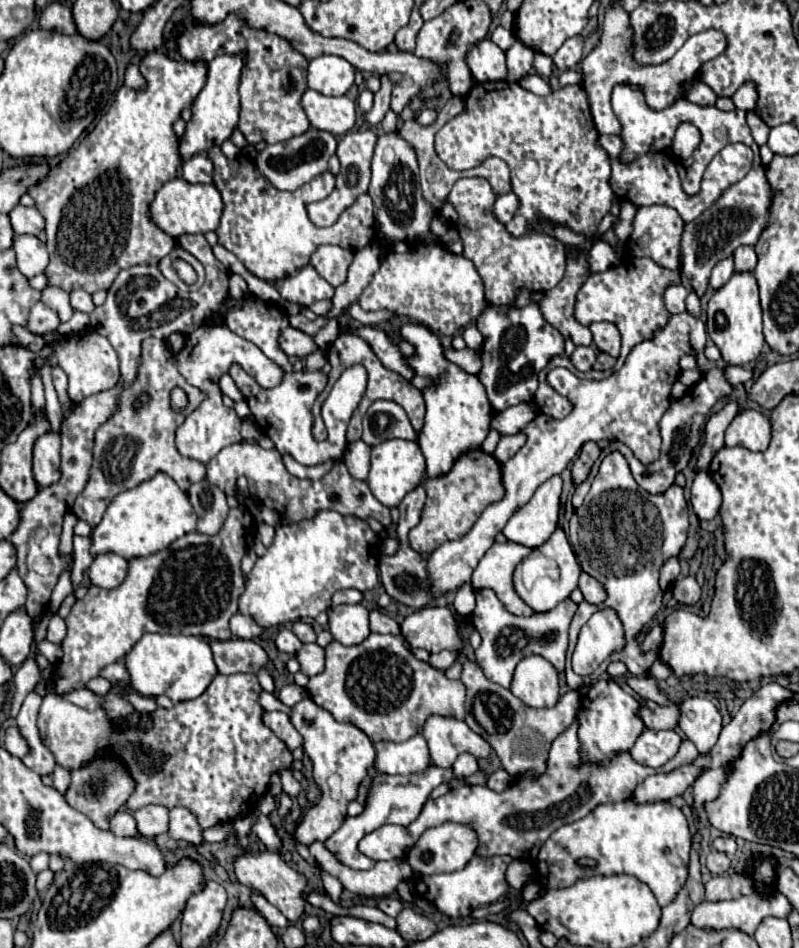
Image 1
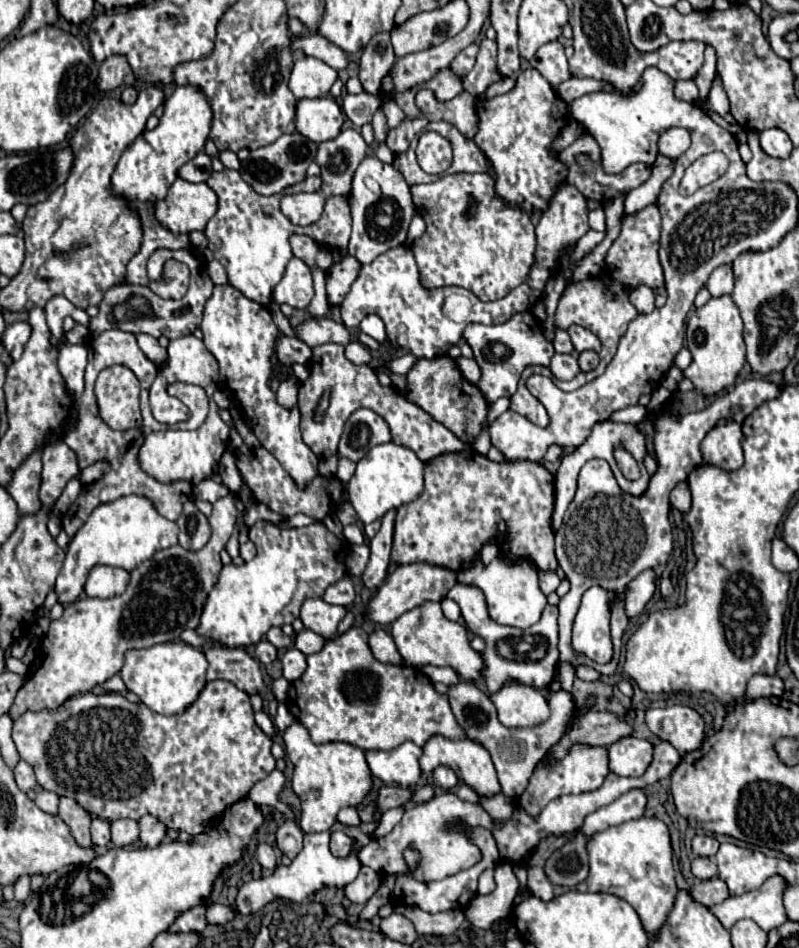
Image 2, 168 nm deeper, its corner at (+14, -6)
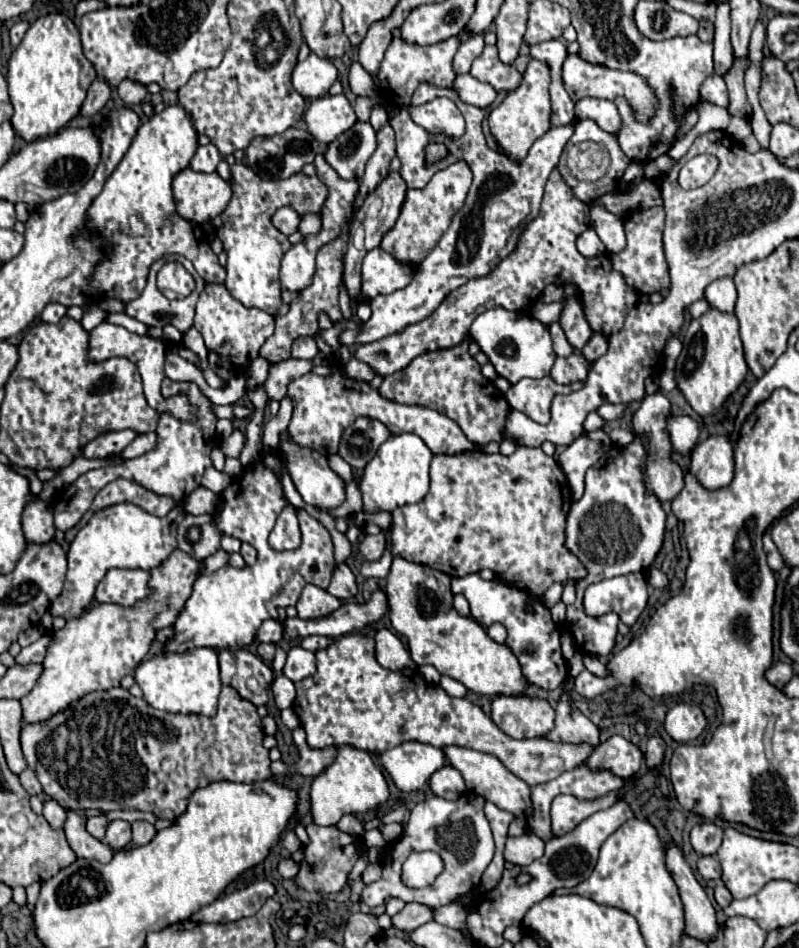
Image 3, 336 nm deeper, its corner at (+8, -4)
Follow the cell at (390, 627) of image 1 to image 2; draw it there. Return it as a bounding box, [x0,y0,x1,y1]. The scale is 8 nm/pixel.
[369,629,403,665]

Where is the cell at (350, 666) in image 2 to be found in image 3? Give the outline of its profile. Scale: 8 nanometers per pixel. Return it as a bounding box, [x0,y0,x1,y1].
[293,633,593,785]

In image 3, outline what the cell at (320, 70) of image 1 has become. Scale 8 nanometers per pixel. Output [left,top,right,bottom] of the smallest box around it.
[293,53,337,99]

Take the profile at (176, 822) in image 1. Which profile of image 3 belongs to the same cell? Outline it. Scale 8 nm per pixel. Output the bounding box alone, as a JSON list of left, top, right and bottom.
[133,821,157,845]

